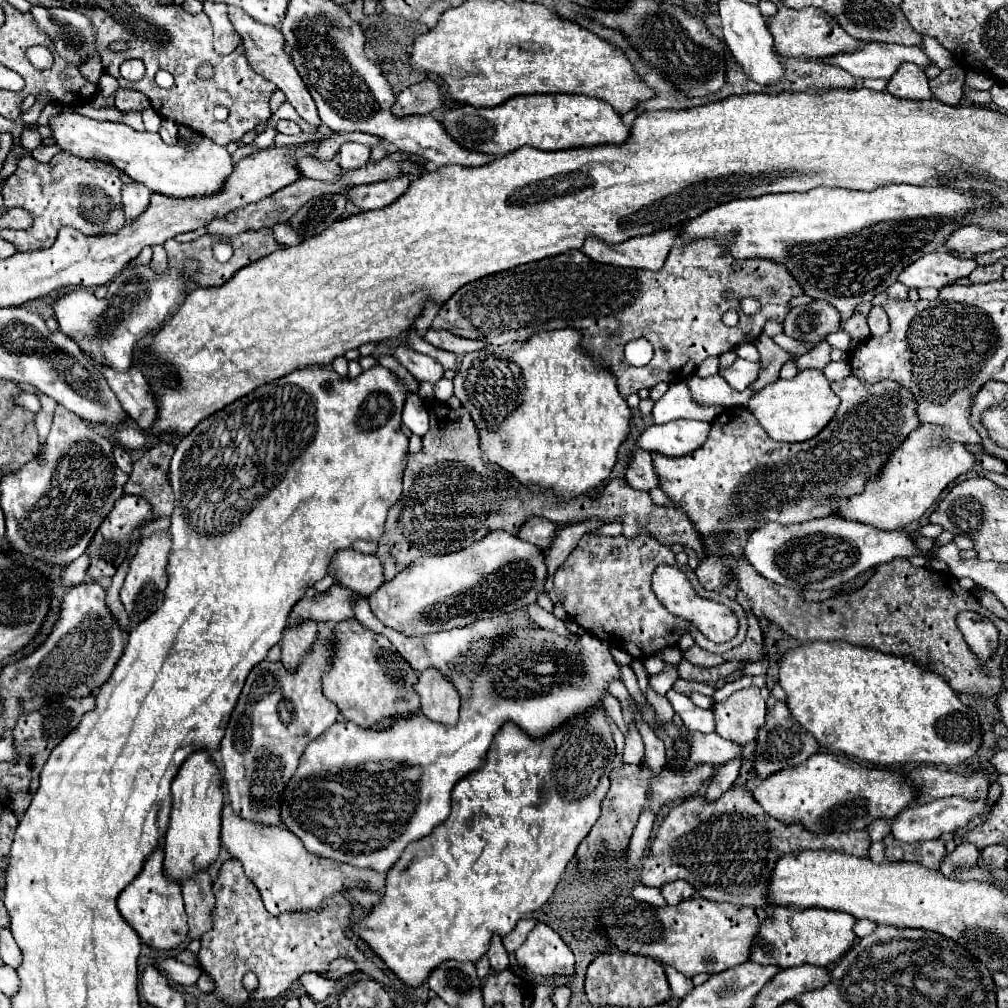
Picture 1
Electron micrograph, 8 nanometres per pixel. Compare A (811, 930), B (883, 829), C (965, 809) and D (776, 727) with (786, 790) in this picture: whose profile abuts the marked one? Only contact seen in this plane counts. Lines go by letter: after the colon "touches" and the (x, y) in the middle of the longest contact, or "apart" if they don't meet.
A: apart
B: touches (876, 819)
C: touches (903, 809)
D: touches (788, 767)

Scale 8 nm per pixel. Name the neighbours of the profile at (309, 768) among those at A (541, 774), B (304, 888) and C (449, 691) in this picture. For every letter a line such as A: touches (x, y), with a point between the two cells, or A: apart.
A: touches (481, 767)
B: touches (328, 857)
C: touches (442, 723)

